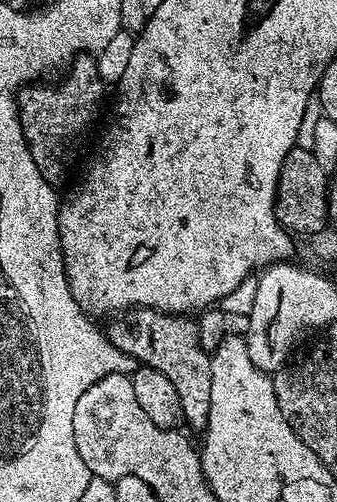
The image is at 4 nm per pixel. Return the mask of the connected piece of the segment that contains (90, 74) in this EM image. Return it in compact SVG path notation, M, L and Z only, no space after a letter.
M89 55L74 56L58 85L30 83L17 94L17 116L25 132L25 148L31 151L33 165L39 167L41 180L50 187L61 184L73 173L93 124L101 117L107 86L99 75L96 60Z

